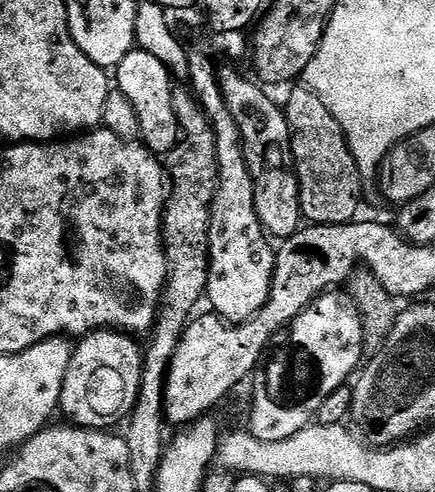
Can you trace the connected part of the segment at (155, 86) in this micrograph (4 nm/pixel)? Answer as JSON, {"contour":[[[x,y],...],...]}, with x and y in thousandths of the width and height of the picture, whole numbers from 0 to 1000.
{"contour":[[[308,100],[280,116],[280,124],[262,138],[264,175],[280,187],[299,213],[308,213],[308,230],[317,230],[322,283],[333,299],[370,319],[384,319],[414,285],[414,248],[400,226],[395,179],[400,154],[363,116],[345,108]]]}

